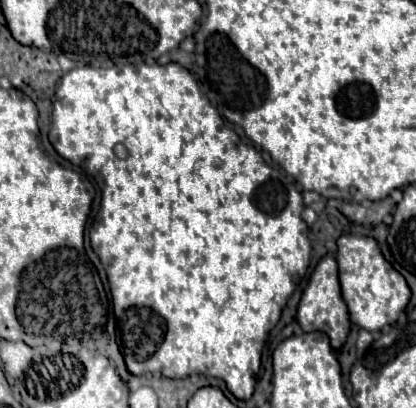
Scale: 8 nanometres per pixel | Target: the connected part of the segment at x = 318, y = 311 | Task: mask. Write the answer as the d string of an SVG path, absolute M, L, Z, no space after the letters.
M325 256L313 270L311 280L301 296L299 308L297 308L297 322L301 324L303 332L325 332L331 340L331 346L339 350L349 334L351 322L349 322L349 310L345 300L341 300L341 288L339 288L339 272L337 262L331 256Z

